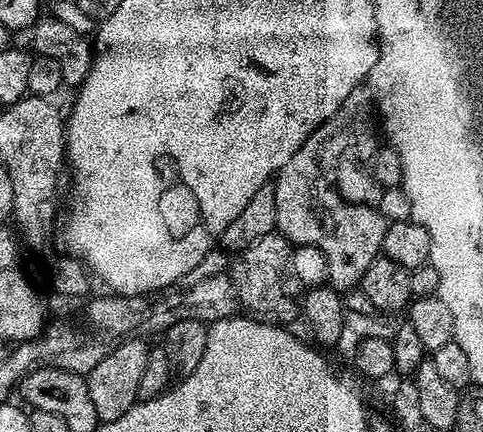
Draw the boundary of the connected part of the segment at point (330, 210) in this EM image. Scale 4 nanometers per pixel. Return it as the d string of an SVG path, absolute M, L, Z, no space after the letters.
M359 87L284 163L273 182L276 191L276 226L295 246L311 245L324 251L328 281L339 291L361 286L364 271L383 252L388 222L381 213L383 190L374 180L371 165L380 141L374 134L376 102L366 87Z

